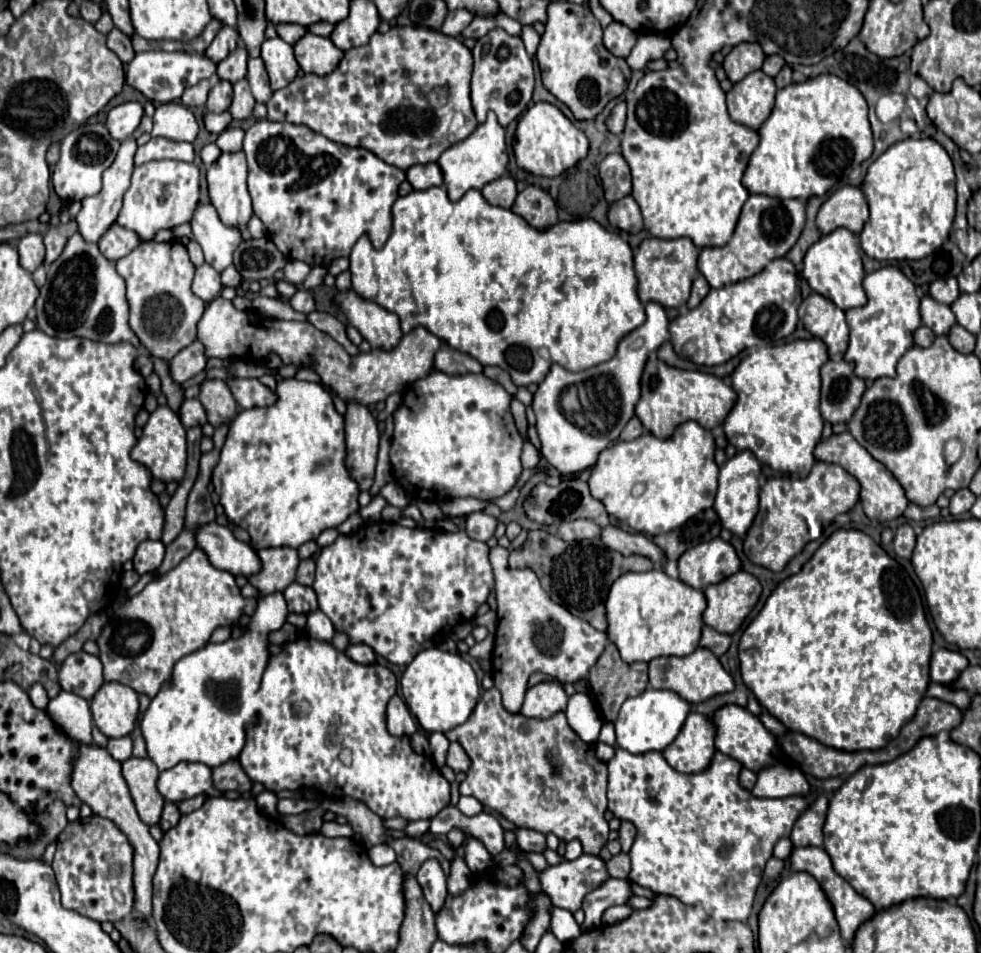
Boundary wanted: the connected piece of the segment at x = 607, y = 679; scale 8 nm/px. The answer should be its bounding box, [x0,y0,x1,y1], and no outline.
[588,641,648,723]

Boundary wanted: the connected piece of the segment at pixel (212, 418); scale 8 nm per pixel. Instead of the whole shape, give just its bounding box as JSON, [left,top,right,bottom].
[198,379,238,427]

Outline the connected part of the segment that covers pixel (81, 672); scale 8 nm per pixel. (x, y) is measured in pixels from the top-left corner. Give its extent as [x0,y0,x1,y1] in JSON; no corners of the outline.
[58,651,102,701]

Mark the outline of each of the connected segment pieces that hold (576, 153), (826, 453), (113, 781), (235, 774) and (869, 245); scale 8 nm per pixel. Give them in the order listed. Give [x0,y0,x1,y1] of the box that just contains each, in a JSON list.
[[514,103,588,177],[814,431,910,523],[72,743,160,921],[212,759,252,793],[860,139,956,259]]

